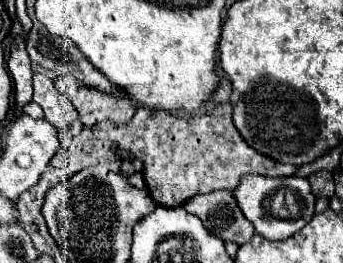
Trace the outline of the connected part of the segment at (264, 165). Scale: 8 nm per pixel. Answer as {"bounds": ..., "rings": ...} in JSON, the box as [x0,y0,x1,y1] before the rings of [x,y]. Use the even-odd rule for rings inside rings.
{"bounds":[91,105,297,207],"rings":[[[137,105],[135,115],[127,123],[99,121],[91,129],[97,139],[115,141],[121,149],[131,151],[143,161],[149,193],[157,201],[157,205],[163,207],[179,207],[187,199],[215,189],[231,191],[235,189],[235,183],[239,183],[239,177],[247,173],[287,177],[297,171],[295,165],[283,165],[271,161],[269,157],[261,157],[261,153],[255,153],[239,137],[239,131],[231,121],[231,111],[215,111],[211,115],[197,114],[197,117],[181,119],[165,109],[149,109]],[[198,115],[201,115],[199,125]]]}

